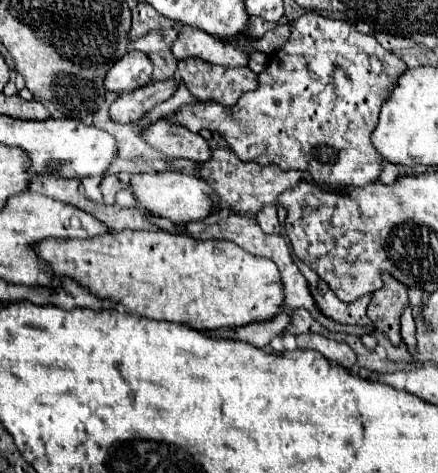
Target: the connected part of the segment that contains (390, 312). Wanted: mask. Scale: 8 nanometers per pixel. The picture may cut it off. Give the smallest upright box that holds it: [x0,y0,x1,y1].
[367,273,407,345]

